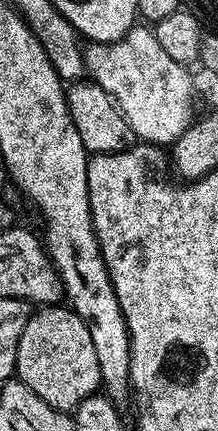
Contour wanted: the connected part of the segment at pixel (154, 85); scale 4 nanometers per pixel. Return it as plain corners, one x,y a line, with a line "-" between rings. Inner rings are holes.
134,25
121,39
111,42
93,42
85,48
85,70
91,80
97,83
115,101
126,119
129,130
143,142
157,145
175,144
182,132
191,126
193,117
190,103
194,100
194,79
191,72
159,45
155,32
147,26

